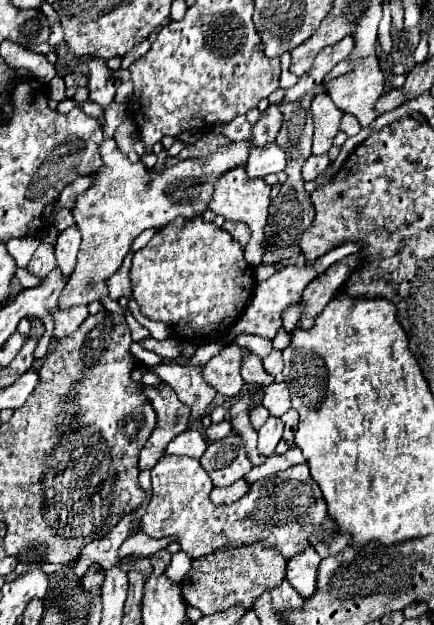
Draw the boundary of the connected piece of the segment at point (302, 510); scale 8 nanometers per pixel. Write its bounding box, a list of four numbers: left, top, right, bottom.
[140,456,326,558]

